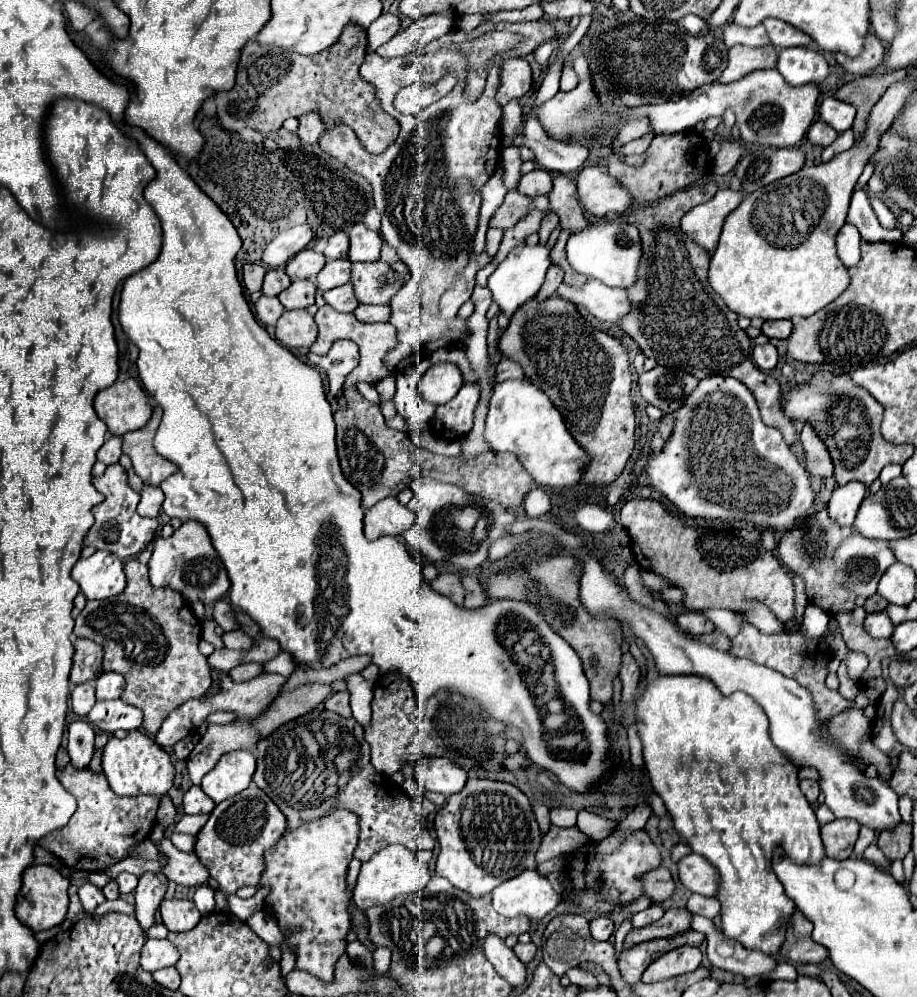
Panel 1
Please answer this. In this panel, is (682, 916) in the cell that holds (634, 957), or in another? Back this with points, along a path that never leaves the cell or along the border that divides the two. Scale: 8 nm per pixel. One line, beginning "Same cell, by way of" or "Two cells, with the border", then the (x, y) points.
Two cells, with the border (624, 949), (633, 948), (633, 946), (638, 946), (646, 941), (671, 938), (675, 934), (680, 934), (690, 929)

